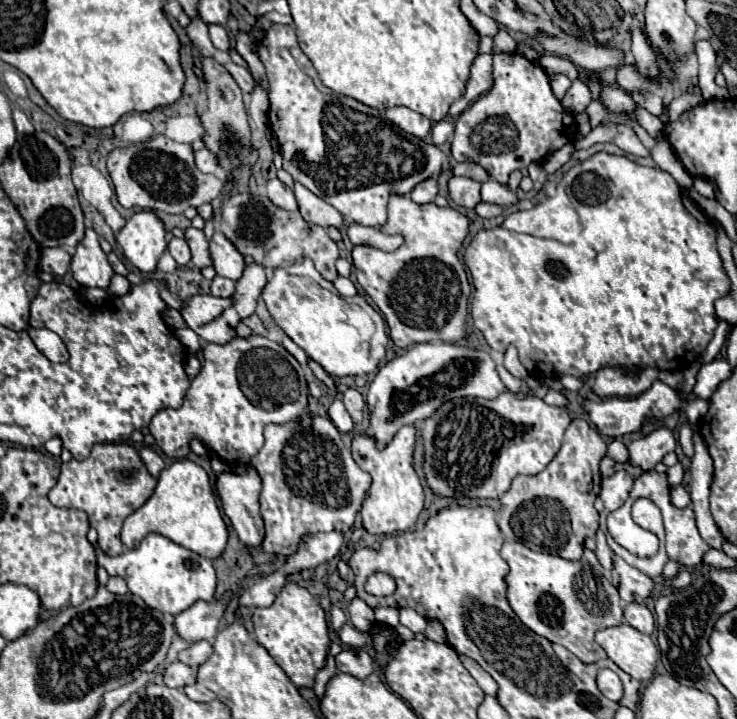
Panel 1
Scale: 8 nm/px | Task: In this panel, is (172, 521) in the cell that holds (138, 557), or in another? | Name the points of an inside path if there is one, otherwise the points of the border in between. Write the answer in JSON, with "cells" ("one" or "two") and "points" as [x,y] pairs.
{"cells":"two","points":[[125,549],[137,548],[148,534],[155,532],[211,560]]}

